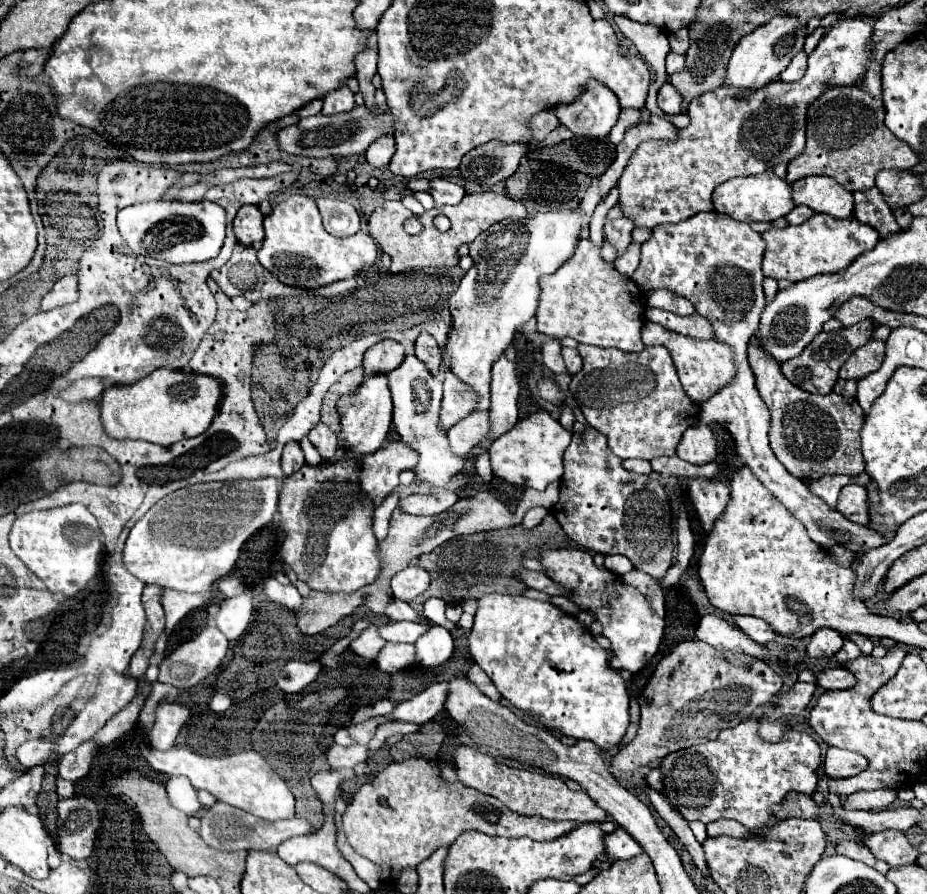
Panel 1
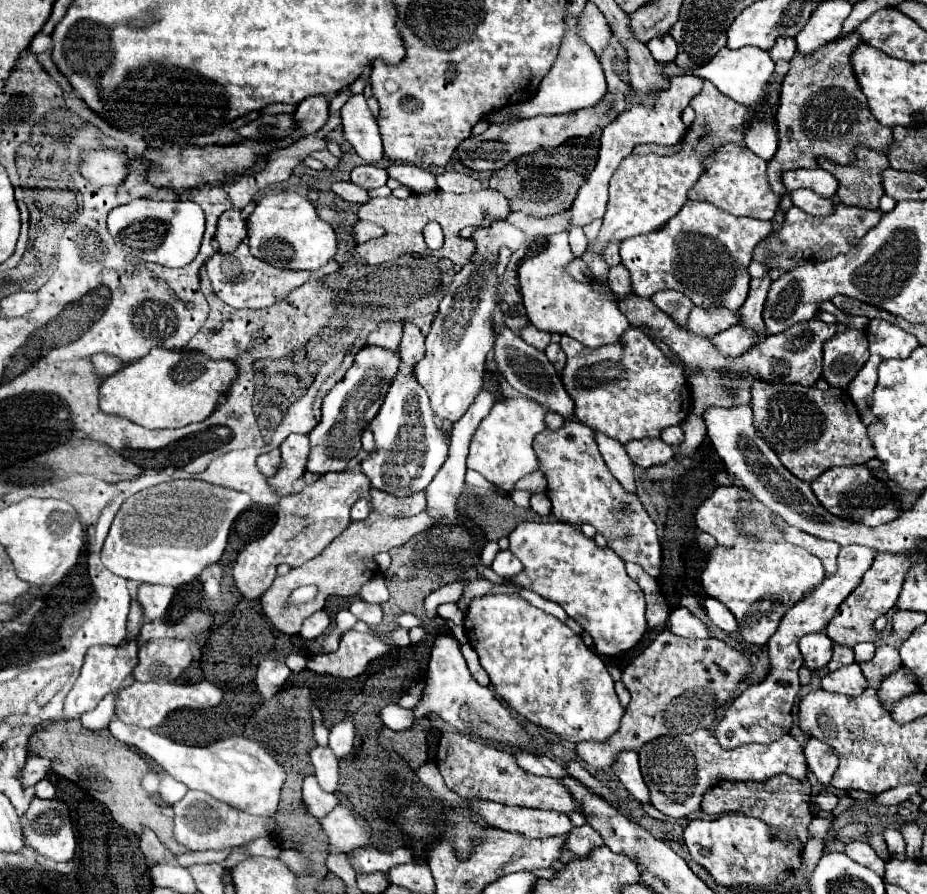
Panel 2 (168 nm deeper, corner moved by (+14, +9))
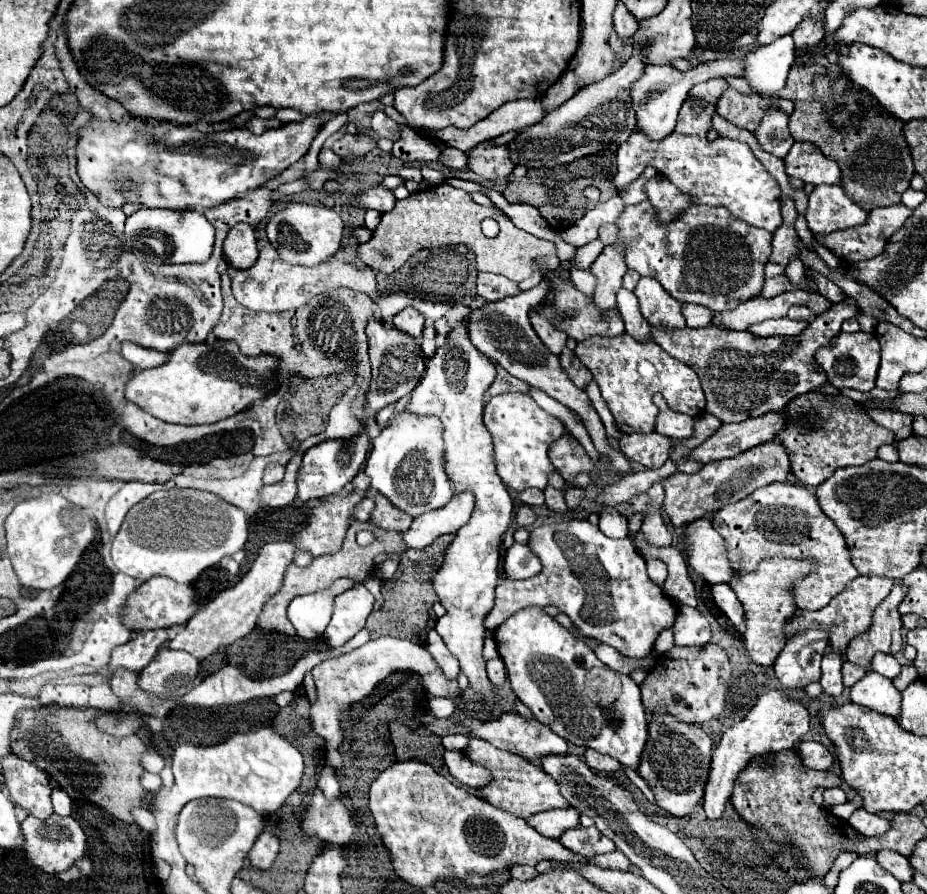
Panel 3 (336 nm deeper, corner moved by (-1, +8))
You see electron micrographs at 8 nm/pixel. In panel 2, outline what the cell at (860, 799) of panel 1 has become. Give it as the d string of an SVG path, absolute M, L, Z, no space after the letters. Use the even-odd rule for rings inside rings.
M821 792L819 796L817 796L817 804L819 804L819 808L821 810L825 810L825 812L831 812L835 806L837 806L837 802L839 802L839 798L837 798L837 794L833 794L833 792Z

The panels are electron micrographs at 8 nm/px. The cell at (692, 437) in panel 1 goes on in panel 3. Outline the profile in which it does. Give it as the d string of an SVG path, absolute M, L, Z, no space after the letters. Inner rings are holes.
M660 405L660 417L656 419L654 431L674 439L688 439L694 433L694 419L684 413L676 413L666 405Z

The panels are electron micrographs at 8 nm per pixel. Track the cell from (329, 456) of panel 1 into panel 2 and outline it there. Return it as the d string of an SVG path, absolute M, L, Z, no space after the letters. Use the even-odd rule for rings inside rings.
M309 434L287 436L287 440L281 444L281 456L283 456L281 468L273 478L269 478L269 484L277 492L287 494L291 492L293 482L303 478L305 464L309 458Z

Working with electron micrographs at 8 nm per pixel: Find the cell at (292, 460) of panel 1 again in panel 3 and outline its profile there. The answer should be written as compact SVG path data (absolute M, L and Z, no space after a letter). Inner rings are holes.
M270 463L264 471L264 485L272 485L272 483L278 483L282 481L284 477L284 465L280 463Z

